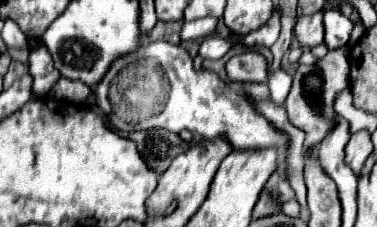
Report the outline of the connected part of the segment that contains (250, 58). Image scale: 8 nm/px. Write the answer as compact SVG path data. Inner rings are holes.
M246 51L226 63L228 79L232 83L264 83L268 77L268 63L258 51Z

